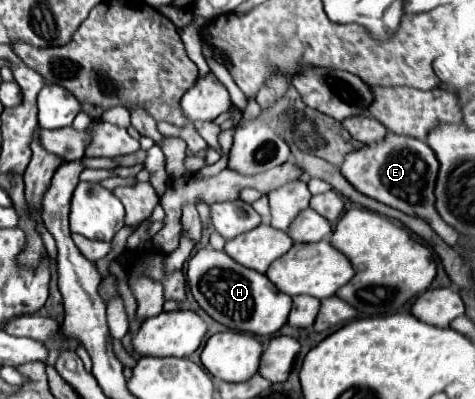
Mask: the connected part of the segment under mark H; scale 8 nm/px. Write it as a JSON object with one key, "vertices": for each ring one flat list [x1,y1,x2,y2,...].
{"vertices":[[210,246,200,248,188,262,188,282,190,290,200,304,200,308,210,314,216,322,228,326,230,330,250,332,256,336,270,336,278,332,290,314,292,298,280,292,266,274,258,274,246,266,234,262,226,252,218,252]]}

